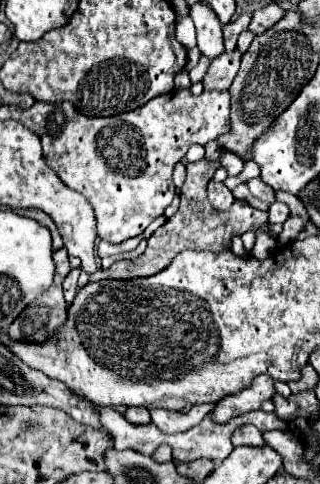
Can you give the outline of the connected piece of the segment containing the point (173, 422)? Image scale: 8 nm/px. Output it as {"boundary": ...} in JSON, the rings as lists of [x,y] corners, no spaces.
{"boundary":[[[197,404],[189,412],[175,412],[175,410],[151,410],[151,422],[163,430],[165,434],[185,432],[205,418],[215,408],[215,404]]]}

